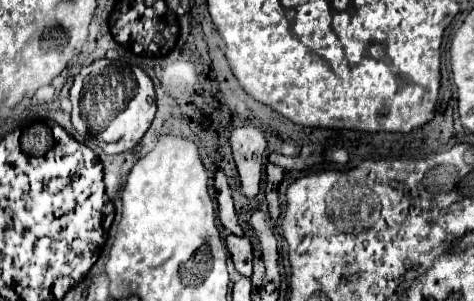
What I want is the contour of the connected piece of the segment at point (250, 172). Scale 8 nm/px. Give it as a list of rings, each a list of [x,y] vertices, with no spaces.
[[[241,126],[231,132],[229,144],[239,172],[241,192],[247,198],[255,198],[259,192],[263,172],[263,152],[267,148],[267,142],[255,126]]]

